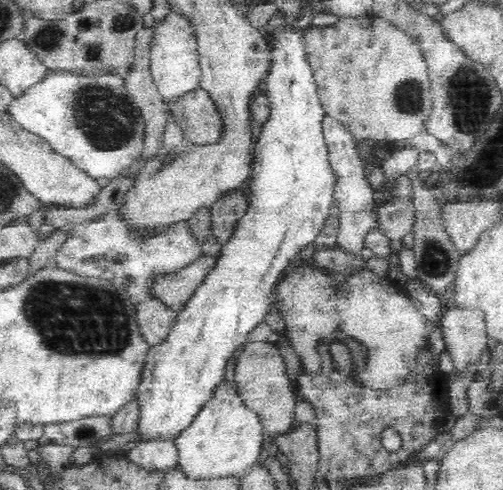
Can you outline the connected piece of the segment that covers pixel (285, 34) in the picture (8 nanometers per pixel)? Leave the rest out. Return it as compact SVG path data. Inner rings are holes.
M286 23L282 28L276 30L274 35L275 43L273 45L271 55L271 70L266 76L266 95L268 97L271 114L270 120L265 122L261 128L259 135L259 141L253 145L253 162L252 162L252 175L249 177L249 188L247 194L250 196L250 202L248 202L246 214L235 220L234 230L230 234L226 244L222 245L222 250L215 256L214 266L203 276L202 282L191 292L190 298L186 300L186 304L183 305L182 310L177 313L174 324L168 333L168 336L163 340L162 344L152 345L148 356L146 358L144 370L142 373L142 380L140 381L139 387L135 396L140 399L140 422L138 424L138 432L140 432L140 440L142 439L172 439L178 434L186 425L197 415L198 409L202 408L202 405L210 400L210 397L214 394L214 389L223 382L224 371L228 366L228 360L233 356L234 352L245 345L250 340L250 332L256 328L260 323L263 322L267 313L271 309L272 295L271 292L279 277L289 267L289 265L298 256L298 252L310 243L313 243L316 237L321 232L324 225L324 220L330 215L330 208L332 206L333 195L335 192L335 185L337 177L335 176L334 170L331 168L329 162L328 145L325 141L323 131L323 120L325 114L323 113L322 107L320 106L314 81L311 75L311 70L306 59L301 45L301 33L292 29L292 24Z

